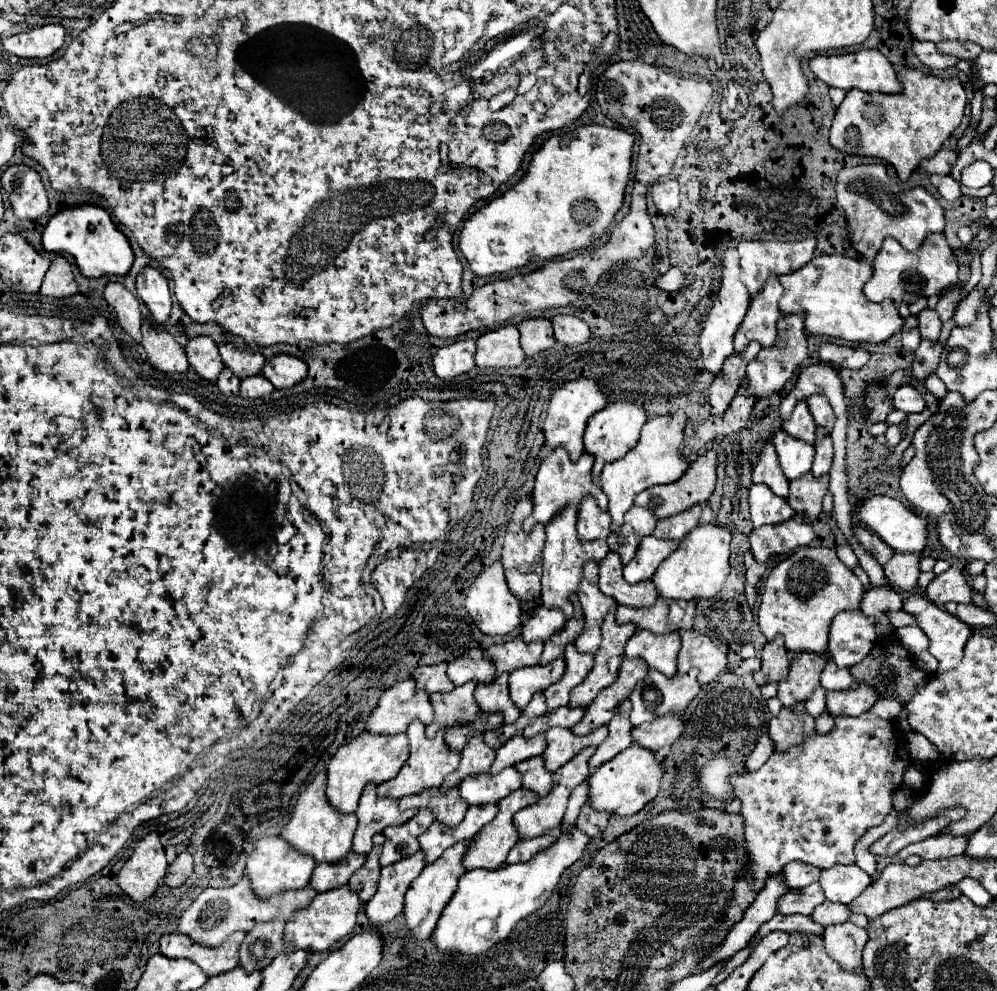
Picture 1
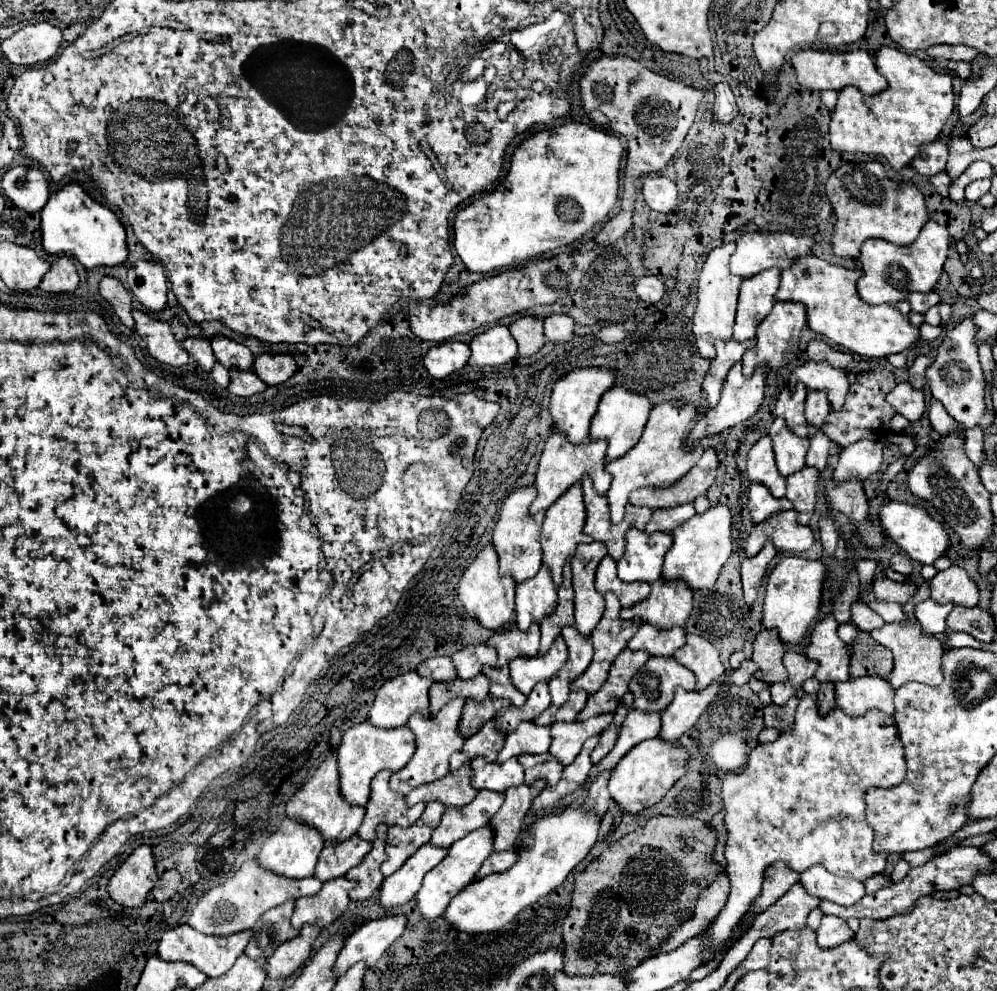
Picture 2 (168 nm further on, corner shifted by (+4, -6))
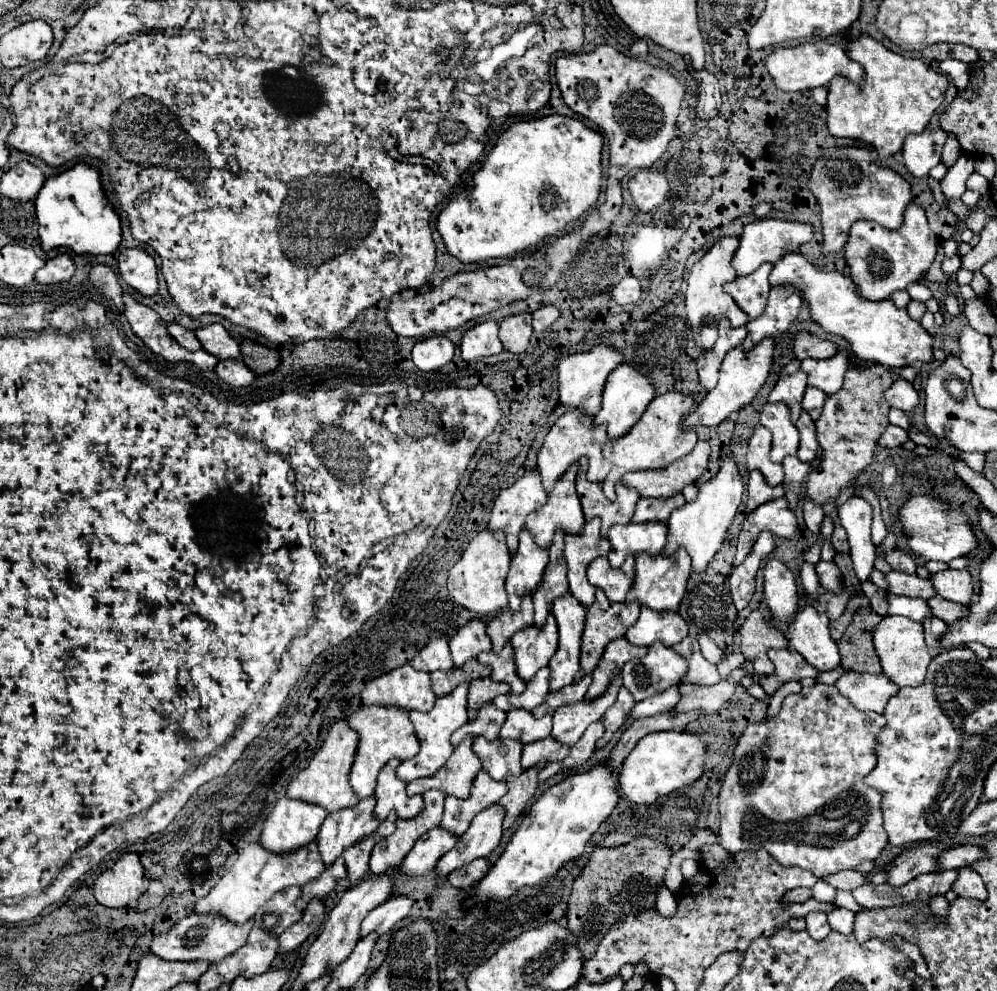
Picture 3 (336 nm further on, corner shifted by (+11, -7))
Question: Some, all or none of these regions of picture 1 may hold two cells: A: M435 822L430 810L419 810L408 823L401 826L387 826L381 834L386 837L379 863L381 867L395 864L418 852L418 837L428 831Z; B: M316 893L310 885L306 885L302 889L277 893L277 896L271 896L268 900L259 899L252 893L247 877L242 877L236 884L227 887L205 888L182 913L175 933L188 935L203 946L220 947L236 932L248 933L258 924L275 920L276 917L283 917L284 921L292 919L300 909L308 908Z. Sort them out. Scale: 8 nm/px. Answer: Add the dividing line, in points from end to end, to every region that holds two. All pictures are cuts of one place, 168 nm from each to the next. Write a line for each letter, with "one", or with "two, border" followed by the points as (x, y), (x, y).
A: one
B: one

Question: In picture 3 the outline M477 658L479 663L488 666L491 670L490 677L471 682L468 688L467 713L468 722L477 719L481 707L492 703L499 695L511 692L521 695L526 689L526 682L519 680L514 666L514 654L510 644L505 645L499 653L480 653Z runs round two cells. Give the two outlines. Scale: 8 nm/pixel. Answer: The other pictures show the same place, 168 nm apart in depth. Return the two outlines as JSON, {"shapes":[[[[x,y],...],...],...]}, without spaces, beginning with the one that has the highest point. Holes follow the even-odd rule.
{"shapes":[[[[510,644],[505,645],[499,653],[480,653],[477,658],[479,663],[488,666],[491,670],[490,679],[495,683],[507,683],[513,695],[521,695],[526,689],[526,682],[519,680],[516,667],[514,666],[514,654]]],[[[490,677],[471,682],[467,699],[468,722],[477,719],[481,707],[492,703],[495,697],[509,692],[510,686],[507,683],[495,683]]]]}

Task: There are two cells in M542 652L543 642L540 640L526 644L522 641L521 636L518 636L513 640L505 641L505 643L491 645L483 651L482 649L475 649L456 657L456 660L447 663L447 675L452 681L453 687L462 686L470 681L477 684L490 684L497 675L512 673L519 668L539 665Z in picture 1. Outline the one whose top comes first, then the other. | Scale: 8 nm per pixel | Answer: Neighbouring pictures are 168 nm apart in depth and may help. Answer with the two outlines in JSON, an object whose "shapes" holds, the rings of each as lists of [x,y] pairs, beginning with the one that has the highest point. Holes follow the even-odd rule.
{"shapes":[[[[521,636],[505,643],[495,644],[483,650],[486,660],[494,663],[495,675],[512,673],[519,668],[539,665],[543,652],[543,642],[537,640],[531,644],[522,641]]],[[[482,649],[472,650],[447,663],[447,675],[453,687],[462,686],[470,681],[490,684],[496,676],[494,663],[486,660]]]]}

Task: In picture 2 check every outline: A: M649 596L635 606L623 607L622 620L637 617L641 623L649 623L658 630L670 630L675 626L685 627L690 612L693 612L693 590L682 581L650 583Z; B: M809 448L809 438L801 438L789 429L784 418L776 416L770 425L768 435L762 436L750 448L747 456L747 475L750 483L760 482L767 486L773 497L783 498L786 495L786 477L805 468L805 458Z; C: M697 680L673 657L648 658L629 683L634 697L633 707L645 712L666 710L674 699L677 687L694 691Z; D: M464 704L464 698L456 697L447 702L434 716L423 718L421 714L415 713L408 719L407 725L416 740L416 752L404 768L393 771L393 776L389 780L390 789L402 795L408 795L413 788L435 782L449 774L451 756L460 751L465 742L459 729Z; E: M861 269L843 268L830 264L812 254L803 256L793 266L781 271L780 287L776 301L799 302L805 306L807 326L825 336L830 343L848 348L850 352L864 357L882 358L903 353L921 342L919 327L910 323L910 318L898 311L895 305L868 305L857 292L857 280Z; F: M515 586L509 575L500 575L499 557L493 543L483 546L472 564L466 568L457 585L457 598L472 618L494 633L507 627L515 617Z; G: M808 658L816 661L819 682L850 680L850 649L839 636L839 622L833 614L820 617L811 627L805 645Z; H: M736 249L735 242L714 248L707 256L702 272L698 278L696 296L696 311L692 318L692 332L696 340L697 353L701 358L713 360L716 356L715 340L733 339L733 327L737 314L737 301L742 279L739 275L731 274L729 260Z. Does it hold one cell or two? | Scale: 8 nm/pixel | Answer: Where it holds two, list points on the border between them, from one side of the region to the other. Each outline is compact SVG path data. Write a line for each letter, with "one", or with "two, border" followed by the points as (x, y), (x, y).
A: one
B: two, border (769, 434), (775, 466), (785, 477)
C: one
D: one
E: one
F: one
G: one
H: one

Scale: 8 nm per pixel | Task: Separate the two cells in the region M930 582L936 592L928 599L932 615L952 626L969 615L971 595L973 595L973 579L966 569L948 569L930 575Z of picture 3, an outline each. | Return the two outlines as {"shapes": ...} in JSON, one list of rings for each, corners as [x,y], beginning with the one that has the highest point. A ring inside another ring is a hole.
{"shapes":[[[[948,569],[930,575],[933,590],[942,599],[948,599],[960,605],[970,605],[973,595],[973,579],[966,569]]],[[[937,594],[928,599],[928,603],[929,607],[931,607],[932,615],[943,620],[948,626],[952,626],[952,623],[956,623],[965,618],[966,615],[969,615],[969,607],[967,605],[960,605],[960,603],[942,599]]]]}

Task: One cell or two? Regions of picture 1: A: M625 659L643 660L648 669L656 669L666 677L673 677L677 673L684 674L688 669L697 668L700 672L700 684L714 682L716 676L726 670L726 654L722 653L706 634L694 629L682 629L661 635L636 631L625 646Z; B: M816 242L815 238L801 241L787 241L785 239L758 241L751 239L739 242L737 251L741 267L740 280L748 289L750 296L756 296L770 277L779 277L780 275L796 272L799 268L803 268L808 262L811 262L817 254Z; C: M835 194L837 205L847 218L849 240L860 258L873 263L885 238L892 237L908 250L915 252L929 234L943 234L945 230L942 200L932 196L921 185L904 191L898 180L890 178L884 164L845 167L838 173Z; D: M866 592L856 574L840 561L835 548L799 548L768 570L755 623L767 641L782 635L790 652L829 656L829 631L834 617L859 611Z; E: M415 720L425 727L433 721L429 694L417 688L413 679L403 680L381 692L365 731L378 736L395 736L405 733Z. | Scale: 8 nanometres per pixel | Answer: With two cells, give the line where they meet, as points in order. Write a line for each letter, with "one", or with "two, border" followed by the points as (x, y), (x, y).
A: two, border (678, 631), (677, 652), (677, 672)
B: one
C: one
D: one
E: one

